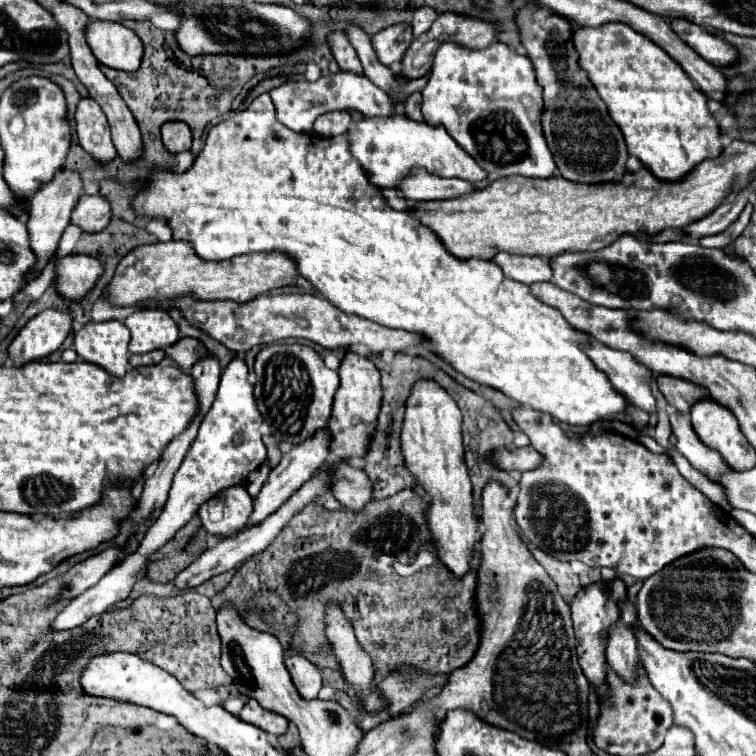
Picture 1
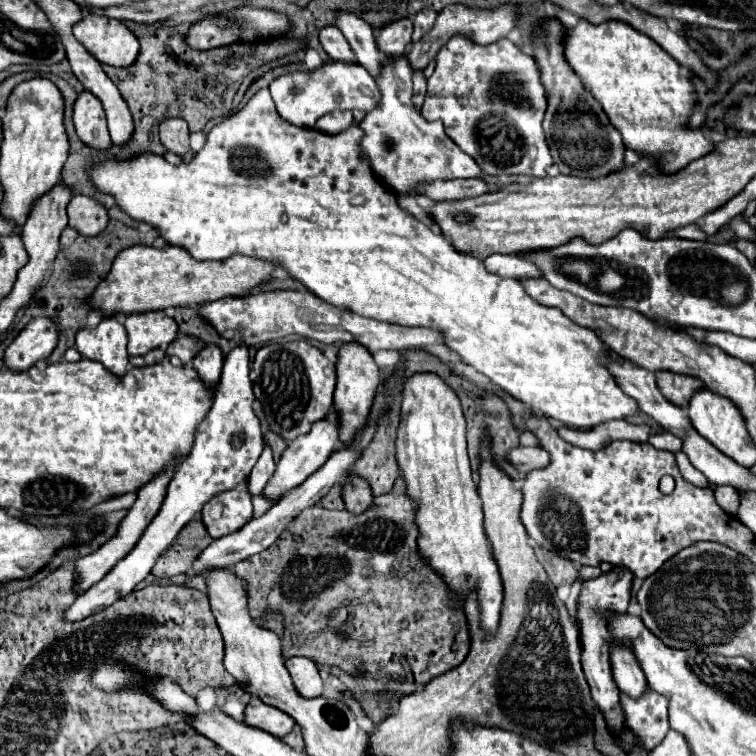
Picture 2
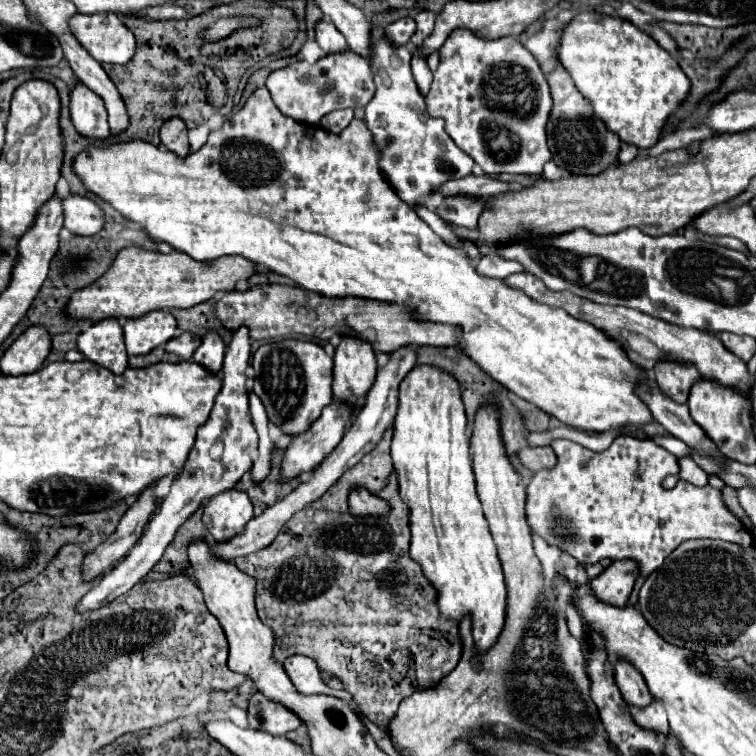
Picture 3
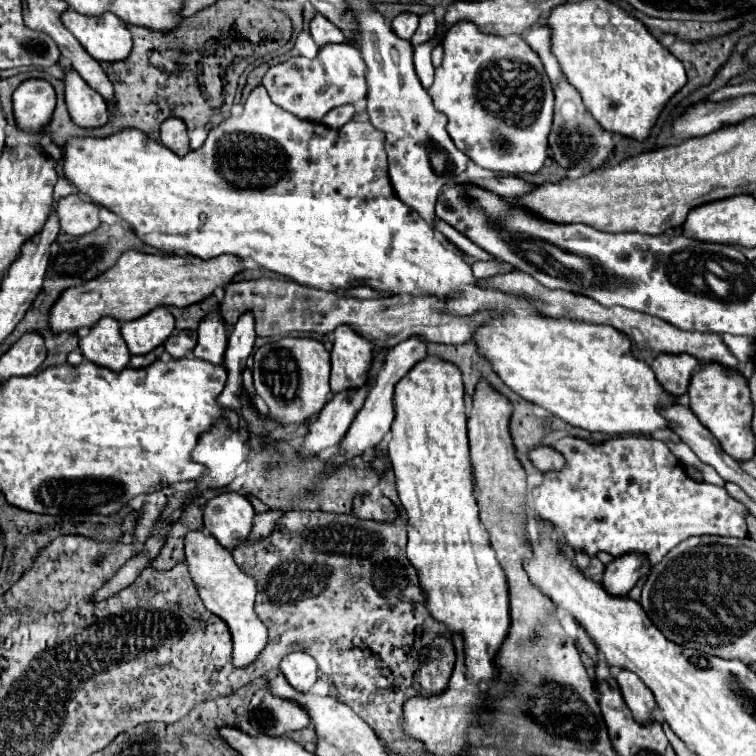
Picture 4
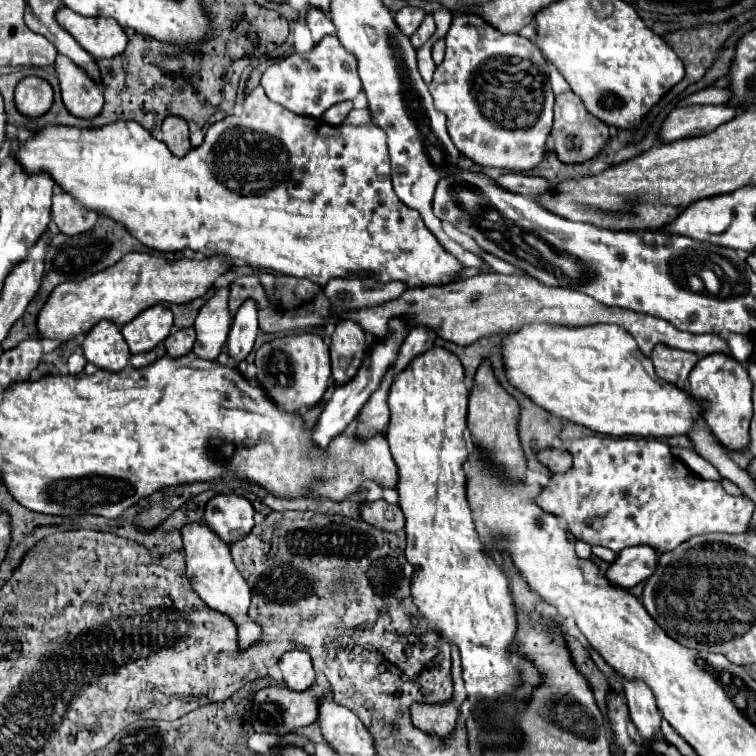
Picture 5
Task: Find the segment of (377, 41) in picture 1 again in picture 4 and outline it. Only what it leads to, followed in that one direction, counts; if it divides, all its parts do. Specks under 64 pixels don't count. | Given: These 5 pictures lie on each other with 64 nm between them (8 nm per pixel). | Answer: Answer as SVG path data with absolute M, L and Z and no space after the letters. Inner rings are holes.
M402 12L402 14L398 14L398 16L392 20L392 30L394 30L400 38L410 40L412 34L414 34L414 30L418 28L418 20L420 20L418 14Z

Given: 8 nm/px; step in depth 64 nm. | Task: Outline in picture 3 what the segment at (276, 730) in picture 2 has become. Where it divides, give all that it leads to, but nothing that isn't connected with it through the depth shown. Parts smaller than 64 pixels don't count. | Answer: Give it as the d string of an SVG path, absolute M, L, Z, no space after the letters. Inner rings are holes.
M260 692L250 698L248 720L254 730L270 732L272 736L286 736L286 732L302 726L302 720L292 710L284 708L282 704L274 704Z

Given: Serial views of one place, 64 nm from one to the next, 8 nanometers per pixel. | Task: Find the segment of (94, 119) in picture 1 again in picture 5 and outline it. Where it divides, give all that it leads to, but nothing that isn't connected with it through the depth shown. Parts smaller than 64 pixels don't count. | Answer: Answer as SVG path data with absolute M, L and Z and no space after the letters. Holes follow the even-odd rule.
M58 54L54 62L60 90L62 90L62 100L68 112L80 118L94 118L100 114L104 106L104 96L98 84L68 56Z

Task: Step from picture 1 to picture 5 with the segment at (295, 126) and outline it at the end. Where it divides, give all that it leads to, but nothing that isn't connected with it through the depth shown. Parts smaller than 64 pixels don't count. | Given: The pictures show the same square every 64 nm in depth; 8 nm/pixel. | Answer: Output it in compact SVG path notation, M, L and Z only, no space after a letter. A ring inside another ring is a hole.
M324 36L318 44L314 44L310 52L294 54L280 60L278 64L272 64L262 74L260 84L272 102L300 116L312 118L320 118L336 102L354 100L362 90L362 82L356 72L356 58L340 46L336 36Z

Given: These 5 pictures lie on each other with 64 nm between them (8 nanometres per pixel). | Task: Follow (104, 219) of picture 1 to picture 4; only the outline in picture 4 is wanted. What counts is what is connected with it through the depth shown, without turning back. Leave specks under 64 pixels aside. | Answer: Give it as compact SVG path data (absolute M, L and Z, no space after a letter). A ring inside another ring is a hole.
M70 194L56 202L54 214L60 220L60 230L70 236L82 236L98 228L98 206L84 200L82 194Z

